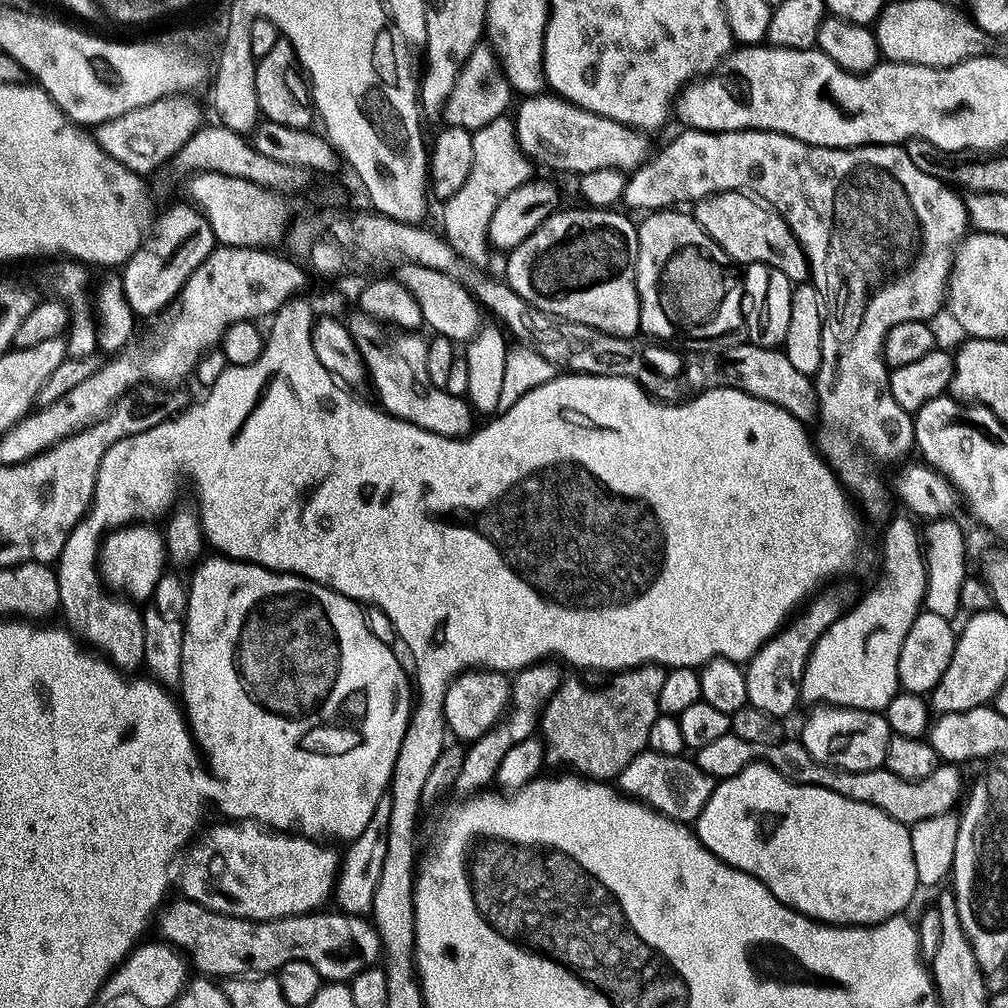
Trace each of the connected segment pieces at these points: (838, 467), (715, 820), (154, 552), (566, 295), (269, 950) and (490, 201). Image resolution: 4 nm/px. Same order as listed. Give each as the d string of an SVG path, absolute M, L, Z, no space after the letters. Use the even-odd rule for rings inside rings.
M747 128L746 130L742 130L741 132L698 132L695 130L684 130L681 131L681 136L676 136L672 141L669 142L668 145L665 146L664 149L661 150L660 153L653 155L651 158L644 161L643 164L640 165L639 168L635 169L628 176L628 185L626 186L626 190L624 191L623 203L625 205L629 204L632 208L645 208L643 211L645 213L651 214L657 210L668 210L673 206L684 206L684 203L687 200L689 202L697 202L704 197L710 197L715 195L717 192L727 192L729 189L737 189L743 193L747 193L748 196L755 198L757 201L763 202L770 208L773 212L776 212L778 215L783 218L790 230L796 236L797 242L800 244L801 251L804 252L804 256L807 260L808 267L810 269L810 282L816 288L816 293L820 295L820 309L823 310L822 314L822 338L820 339L820 345L822 346L822 362L820 363L820 368L817 370L814 377L814 385L816 388L816 398L815 403L818 405L818 420L820 416L820 429L817 432L814 432L814 444L818 449L821 456L827 460L828 464L831 466L832 471L835 472L837 480L840 481L841 485L850 493L851 499L855 501L857 505L862 509L864 507L863 515L865 517L873 516L874 519L880 520L884 515L887 517L889 513L893 511L892 508L892 500L888 497L888 490L890 494L890 488L884 485L884 480L880 477L880 472L876 469L876 460L900 460L904 455L907 454L908 451L913 451L914 445L916 443L916 435L914 434L914 430L912 429L912 425L914 423L913 417L907 412L907 410L903 409L902 406L895 401L895 398L892 397L891 390L889 388L889 373L890 369L887 364L884 363L882 357L884 355L884 339L886 338L886 334L888 333L889 328L893 328L895 324L901 324L902 322L906 322L907 320L922 320L925 322L931 321L933 318L932 315L935 314L939 308L942 308L942 305L946 300L946 289L948 286L948 276L952 273L952 257L954 255L954 249L957 244L960 243L961 240L964 239L966 233L969 231L970 225L968 223L968 209L966 207L965 201L963 199L959 200L958 197L955 196L957 193L953 191L951 187L943 179L940 180L936 176L931 176L928 172L923 172L922 169L919 168L918 165L915 164L914 161L911 160L910 157L907 156L903 151L905 150L903 147L897 146L895 144L866 144L862 148L816 148L812 144L807 144L806 142L802 142L798 138L790 138L786 134L782 134L781 132L762 132L759 128Z
M753 762L747 764L741 772L735 772L733 776L721 779L712 789L712 794L702 814L694 821L694 831L700 837L701 842L715 854L719 860L727 862L731 868L742 870L751 876L757 876L764 885L774 893L779 900L793 907L796 911L808 916L811 920L819 920L825 924L881 924L883 920L889 920L892 916L901 915L904 907L915 898L918 893L918 873L916 870L916 855L912 849L912 834L909 825L890 818L882 810L878 810L873 804L858 802L846 798L837 792L831 792L825 788L819 788L813 784L796 784L793 780L786 779L771 763Z
M136 522L131 526L121 526L109 531L103 537L98 553L98 567L100 575L109 585L113 584L117 593L131 598L133 601L148 600L160 575L166 569L166 553L164 551L164 537L159 527L149 526L144 522Z
M579 207L553 212L519 246L507 253L508 265L503 273L506 283L526 302L530 302L530 306L565 324L592 328L608 336L635 337L635 332L639 333L641 327L634 267L634 224L622 213L616 212L620 210Z
M191 898L170 904L159 913L159 935L187 957L191 967L200 971L197 973L212 978L276 974L286 962L310 962L310 966L318 970L321 981L351 982L362 970L373 967L382 956L380 935L360 914L317 910L303 916L243 920L210 910Z
M507 116L491 120L473 131L471 146L473 155L466 182L446 201L442 207L442 234L448 245L472 266L482 266L490 253L487 239L488 226L498 202L511 190L528 182L533 175L533 163L521 152L516 143L513 121Z

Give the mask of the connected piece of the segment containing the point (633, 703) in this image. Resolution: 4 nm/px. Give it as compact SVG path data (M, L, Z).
M642 664L638 668L613 671L609 680L599 680L596 674L572 674L576 676L569 680L567 677L540 714L538 732L546 745L547 763L565 764L568 767L565 769L601 782L619 778L636 755L648 748L650 726L654 726L657 716L661 715L658 693L662 690L664 674L665 669L659 664Z

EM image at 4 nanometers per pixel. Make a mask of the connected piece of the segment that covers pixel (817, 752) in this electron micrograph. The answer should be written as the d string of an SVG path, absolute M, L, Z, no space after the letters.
M831 706L813 712L816 713L805 722L804 729L798 733L798 739L815 760L828 764L831 768L851 772L869 772L885 767L894 733L884 714Z

